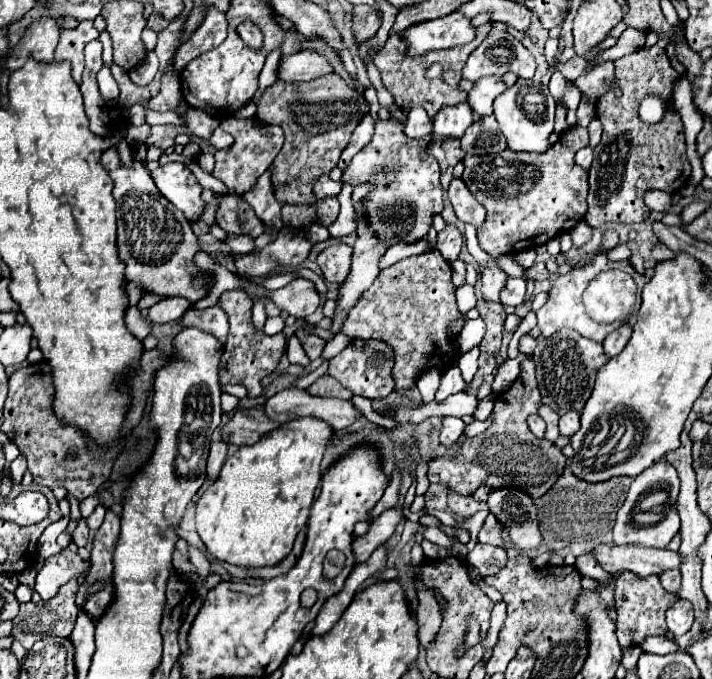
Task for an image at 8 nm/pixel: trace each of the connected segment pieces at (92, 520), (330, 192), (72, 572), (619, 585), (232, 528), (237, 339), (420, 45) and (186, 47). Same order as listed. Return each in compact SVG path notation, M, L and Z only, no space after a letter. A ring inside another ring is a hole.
M98 506L98 508L86 518L88 528L90 528L90 530L98 530L100 524L102 524L102 520L104 520L104 514L106 514L106 508L104 508L104 506Z
M320 176L320 180L314 184L314 196L318 200L324 200L328 196L338 196L340 190L342 190L342 184L330 180L330 176Z
M66 548L60 554L54 554L48 560L44 560L44 566L36 574L34 588L42 600L50 600L56 596L62 584L66 584L70 578L86 574L88 568L90 568L88 562L84 562L78 554L72 554L72 550Z
M622 572L616 580L616 590L614 590L614 600L616 600L616 612L618 612L618 622L616 622L616 634L618 642L622 648L630 648L640 644L646 636L658 636L666 634L666 622L664 614L666 610L678 600L674 594L666 592L658 580L658 576L650 578L638 578L632 572ZM656 590L656 596L648 596Z
M294 420L270 432L254 446L240 446L222 466L218 480L196 504L196 532L206 550L222 562L242 568L274 566L290 554L298 532L306 526L314 492L320 484L320 460L332 436L332 428L320 420Z
M230 290L220 296L220 306L230 318L230 334L228 342L222 348L220 358L220 382L222 384L242 384L246 378L262 380L270 372L276 370L284 350L286 350L286 334L266 336L262 330L256 330L252 324L252 298L244 290Z
M460 10L444 16L442 20L428 20L426 24L414 24L414 28L402 32L410 56L420 56L432 50L468 44L474 40L474 36L476 28L472 26L472 20L466 18Z
M208 6L202 26L176 52L176 58L174 58L176 76L180 76L180 72L186 68L186 64L190 60L220 46L226 40L226 26L228 26L226 16L222 12L218 12L216 6Z

